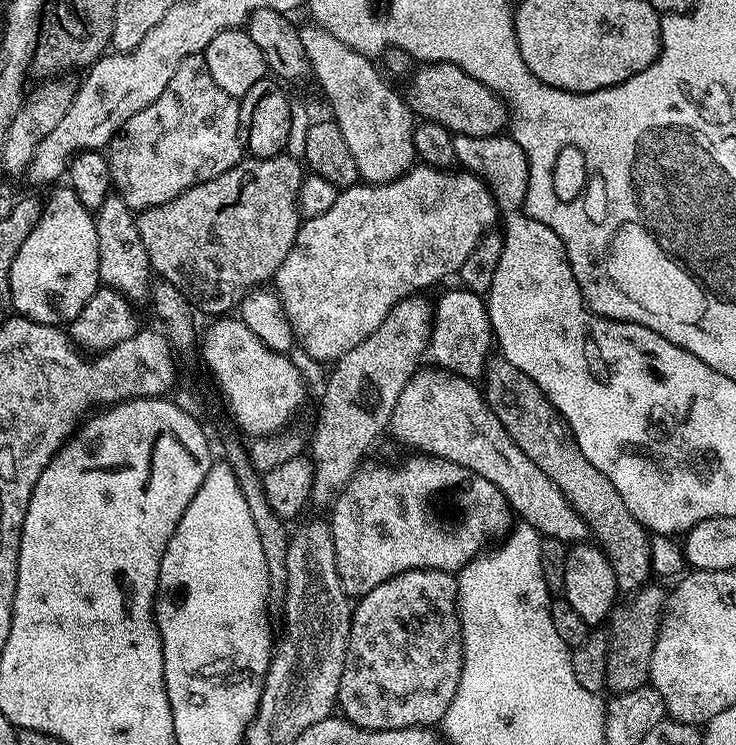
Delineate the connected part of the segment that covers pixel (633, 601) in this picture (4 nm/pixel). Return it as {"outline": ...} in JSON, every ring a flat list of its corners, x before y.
{"outline":[[652,587,637,588,627,598,612,605,612,614,606,621,606,688,609,693,619,694,638,690,649,683,654,642,660,633,660,619,664,617,666,607,666,592]]}

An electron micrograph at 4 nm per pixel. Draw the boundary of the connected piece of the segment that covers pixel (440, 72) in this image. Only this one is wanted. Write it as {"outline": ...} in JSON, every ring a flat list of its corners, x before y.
{"outline":[[425,63,411,73,407,84,406,96,415,115,420,120,438,122,453,134,486,138,501,135,509,127,510,113,503,98,482,86,482,82,470,78,470,74,458,66]]}

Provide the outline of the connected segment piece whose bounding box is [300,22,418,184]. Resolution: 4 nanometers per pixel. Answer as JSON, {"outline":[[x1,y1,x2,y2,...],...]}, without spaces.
{"outline":[[315,22,303,25,300,28,300,37,311,75,313,77,316,75,320,79,320,88,324,91,329,106,332,107,331,119,336,121,338,130,342,130,342,138,346,138,346,146,354,157,354,166,358,166,360,180,366,184,385,184,391,180,397,180,402,174,409,172,418,160,412,137,414,112,409,101,401,93,400,97,391,88,392,84,385,79,379,67,376,69,372,65,375,63,369,57,338,42,338,38,334,38,334,34,330,34,324,28,319,28]]}

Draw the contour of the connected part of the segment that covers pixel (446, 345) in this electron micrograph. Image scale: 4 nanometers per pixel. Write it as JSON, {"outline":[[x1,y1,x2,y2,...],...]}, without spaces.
{"outline":[[463,286,455,287,442,293,440,301,435,301,430,356,444,371,476,382,481,379,482,369,490,359,488,351,494,348,492,323,488,317,488,305,481,293,470,292]]}

